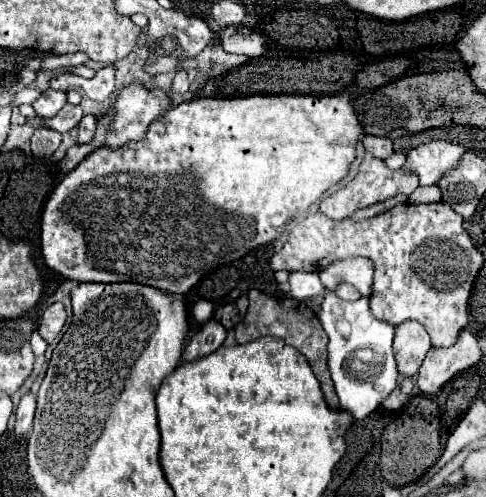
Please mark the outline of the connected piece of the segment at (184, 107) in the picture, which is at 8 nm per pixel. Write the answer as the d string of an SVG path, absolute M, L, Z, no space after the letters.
M269 94L269 96L239 96L239 98L193 98L173 106L161 120L149 126L149 132L139 142L129 142L117 150L99 148L91 152L73 172L69 172L53 190L41 216L41 254L49 270L65 274L75 282L137 282L153 286L171 294L189 292L205 272L221 264L243 258L255 246L273 242L281 226L295 214L305 212L317 202L325 190L339 184L355 160L355 146L363 136L363 126L357 120L353 100L349 94L317 96L317 94Z

